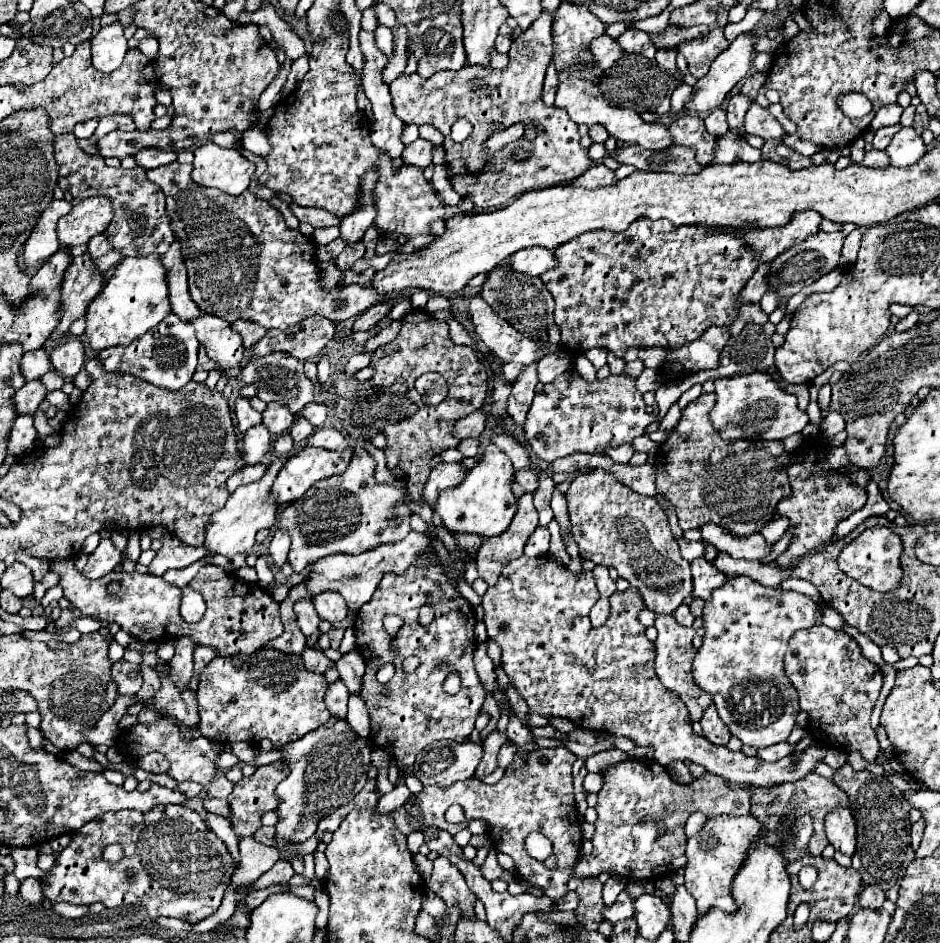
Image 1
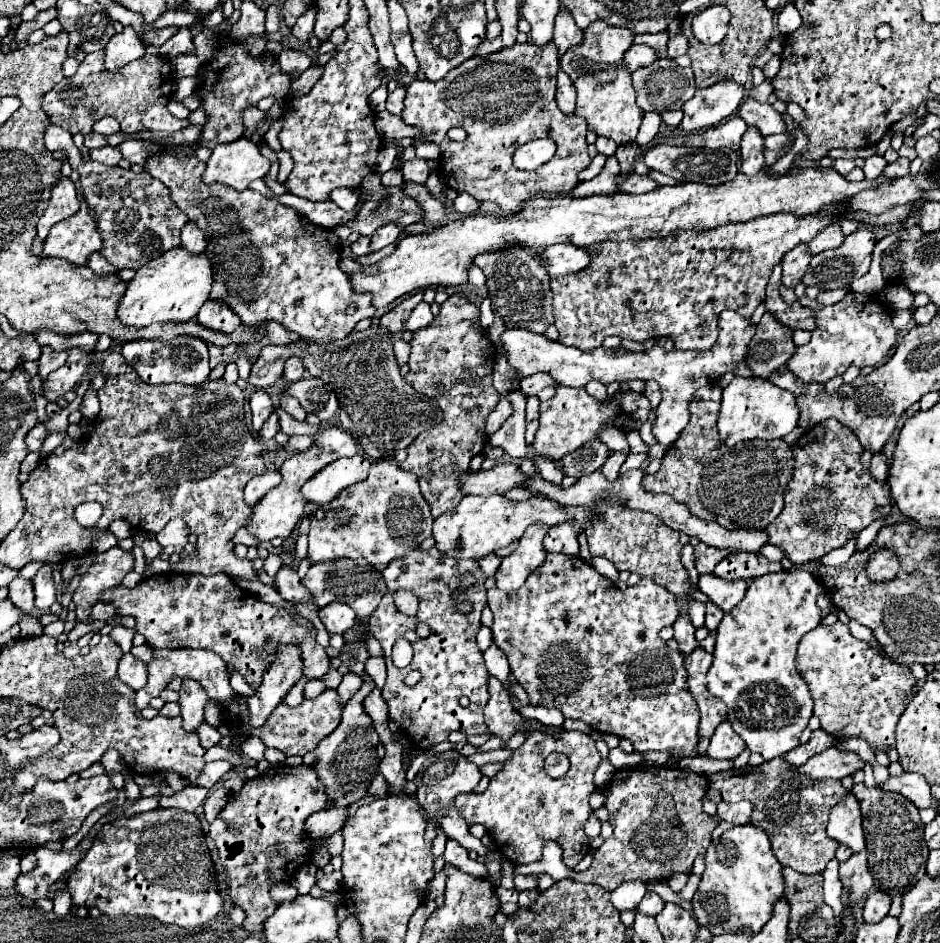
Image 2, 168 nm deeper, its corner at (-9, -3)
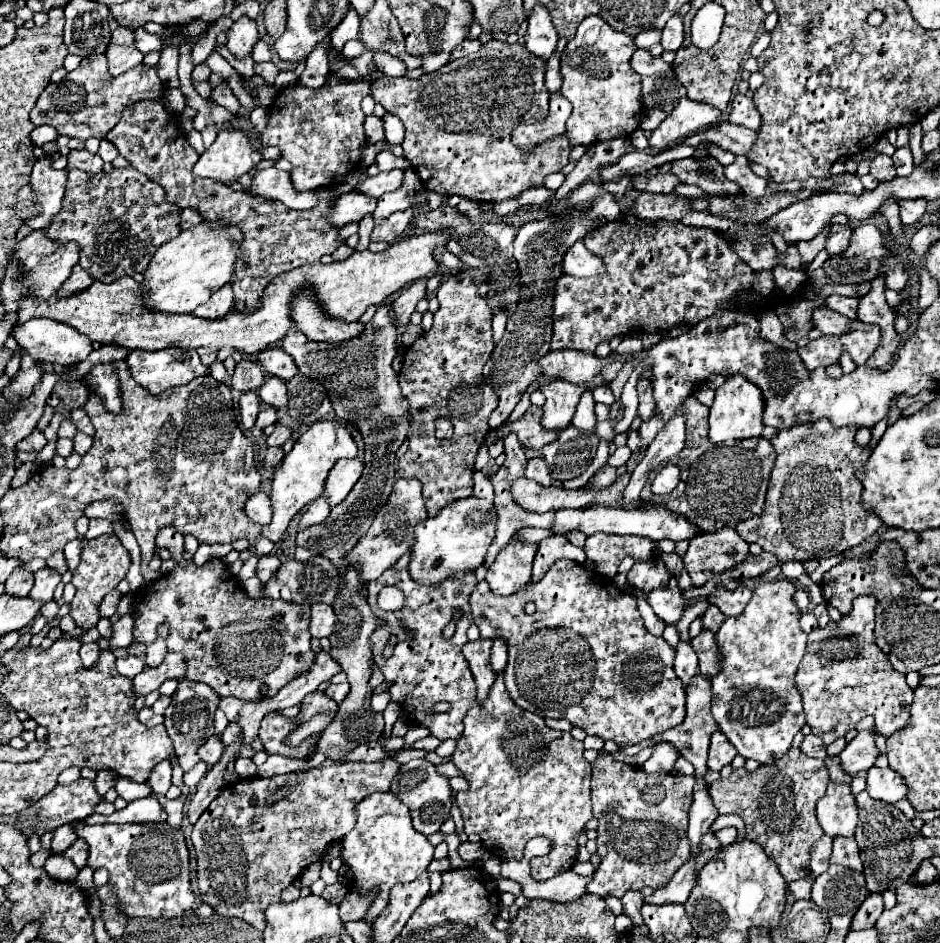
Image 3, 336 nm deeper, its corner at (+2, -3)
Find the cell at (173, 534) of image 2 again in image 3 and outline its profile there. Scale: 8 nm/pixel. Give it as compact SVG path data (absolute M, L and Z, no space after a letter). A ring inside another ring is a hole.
M169 526L159 530L156 545L171 552L175 568L135 594L133 638L151 644L157 638L157 626L167 622L167 650L183 654L187 678L205 682L219 696L235 696L239 700L275 696L297 674L313 666L315 652L309 646L307 604L249 598L223 560L213 560L205 566L185 560L183 534Z

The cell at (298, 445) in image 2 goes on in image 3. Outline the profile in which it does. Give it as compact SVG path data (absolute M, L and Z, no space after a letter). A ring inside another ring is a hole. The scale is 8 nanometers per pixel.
M267 448L263 466L265 466L265 470L269 470L269 468L275 468L281 460L283 460L283 450L281 448Z

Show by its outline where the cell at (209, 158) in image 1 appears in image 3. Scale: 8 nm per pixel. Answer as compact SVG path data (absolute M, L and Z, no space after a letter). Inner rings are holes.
M223 128L193 168L195 176L221 182L237 180L259 162L257 148L241 128Z

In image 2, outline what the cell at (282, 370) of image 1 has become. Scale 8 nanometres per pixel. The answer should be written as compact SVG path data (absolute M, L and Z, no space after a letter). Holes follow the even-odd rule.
M292 356L292 358L288 358L288 360L286 360L286 364L284 364L284 374L282 374L282 376L284 376L284 380L286 380L286 382L290 382L290 384L292 384L292 382L302 380L302 378L304 378L304 372L306 372L306 370L304 370L302 360Z

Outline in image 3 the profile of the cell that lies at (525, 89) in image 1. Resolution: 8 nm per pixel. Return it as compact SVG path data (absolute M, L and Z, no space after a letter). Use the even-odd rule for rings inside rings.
M489 40L479 52L453 60L437 72L423 74L419 80L411 78L379 78L371 84L371 96L389 114L395 114L405 126L403 156L411 162L427 190L447 196L463 196L473 202L501 202L517 196L527 188L541 186L541 180L553 172L559 172L569 162L571 144L567 136L553 138L531 154L523 154L513 146L513 126L525 120L541 120L549 112L549 92L543 84L545 62L529 54L521 44L507 44Z

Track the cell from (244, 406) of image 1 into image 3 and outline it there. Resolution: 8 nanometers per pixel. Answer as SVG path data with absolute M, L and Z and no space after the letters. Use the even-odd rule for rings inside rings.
M243 392L239 398L239 406L241 406L241 422L245 428L253 428L257 414L261 410L261 402L257 398L255 392Z

